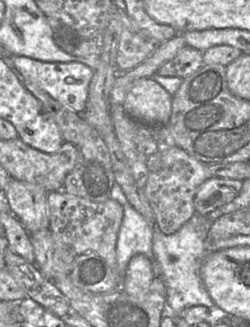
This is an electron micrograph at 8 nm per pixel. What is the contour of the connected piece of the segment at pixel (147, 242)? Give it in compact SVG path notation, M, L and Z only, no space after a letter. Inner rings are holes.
M117 184L112 188L110 199L124 206L124 216L116 244L117 271L121 281L130 259L137 254L145 255L152 262L155 277L162 277L153 254L154 225L129 204L121 187Z

